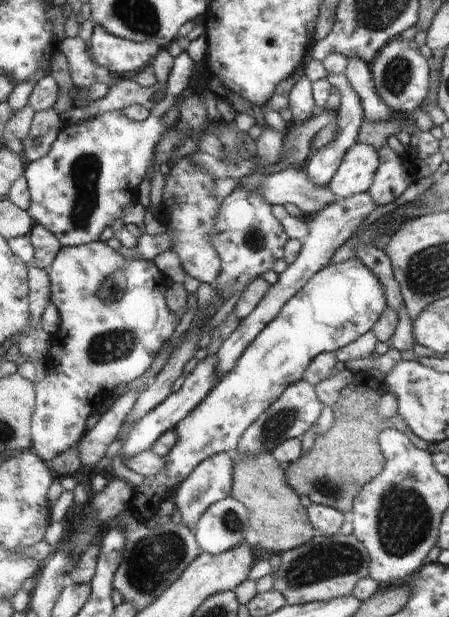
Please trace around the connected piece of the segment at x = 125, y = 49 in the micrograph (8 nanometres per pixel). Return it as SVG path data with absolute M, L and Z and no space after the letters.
M97 22L94 24L89 49L95 64L122 75L141 71L148 65L154 64L161 49L158 45L133 42L115 36Z

